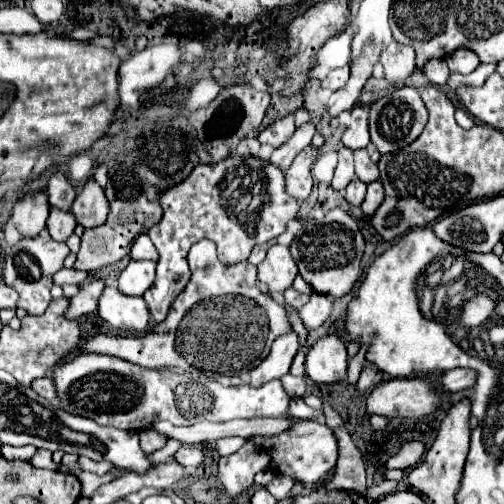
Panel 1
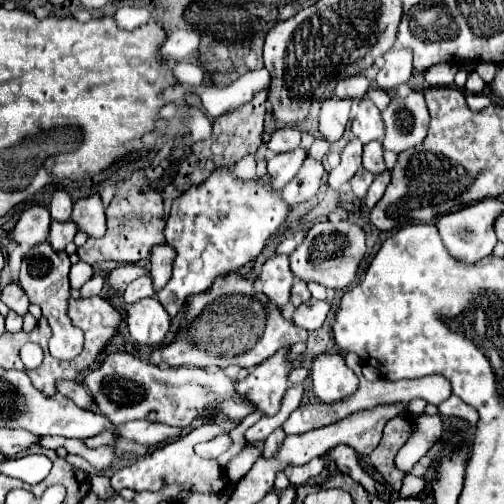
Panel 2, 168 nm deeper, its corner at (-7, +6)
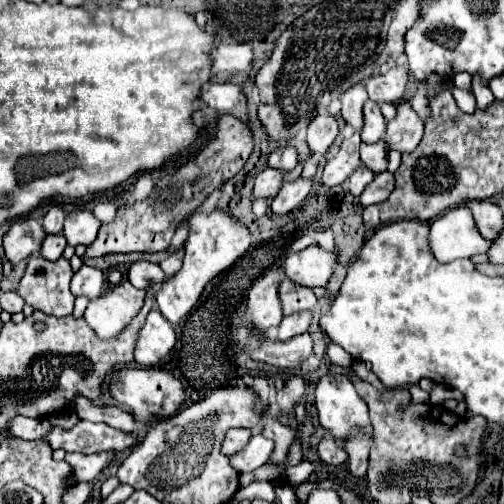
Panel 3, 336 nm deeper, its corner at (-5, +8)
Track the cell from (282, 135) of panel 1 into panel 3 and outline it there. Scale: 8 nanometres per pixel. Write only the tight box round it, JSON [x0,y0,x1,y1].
[268,146,298,170]

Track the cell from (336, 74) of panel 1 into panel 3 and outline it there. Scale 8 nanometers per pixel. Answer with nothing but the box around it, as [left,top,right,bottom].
[342,84,368,132]

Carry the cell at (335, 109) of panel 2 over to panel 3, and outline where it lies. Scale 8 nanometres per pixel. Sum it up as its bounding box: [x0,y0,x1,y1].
[306,114,338,154]

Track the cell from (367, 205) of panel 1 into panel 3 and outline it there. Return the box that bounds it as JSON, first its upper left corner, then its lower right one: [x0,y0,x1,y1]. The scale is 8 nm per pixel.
[360,170,394,206]

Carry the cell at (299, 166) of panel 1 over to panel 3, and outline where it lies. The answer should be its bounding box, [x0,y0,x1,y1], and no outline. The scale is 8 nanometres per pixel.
[270,178,312,216]

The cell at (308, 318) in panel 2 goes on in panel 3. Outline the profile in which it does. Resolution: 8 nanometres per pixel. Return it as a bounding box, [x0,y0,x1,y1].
[278,312,312,342]

